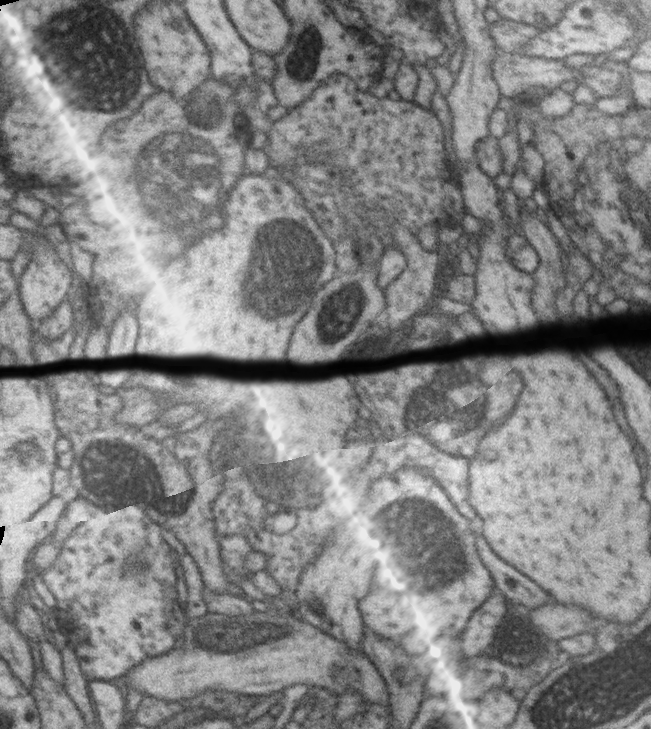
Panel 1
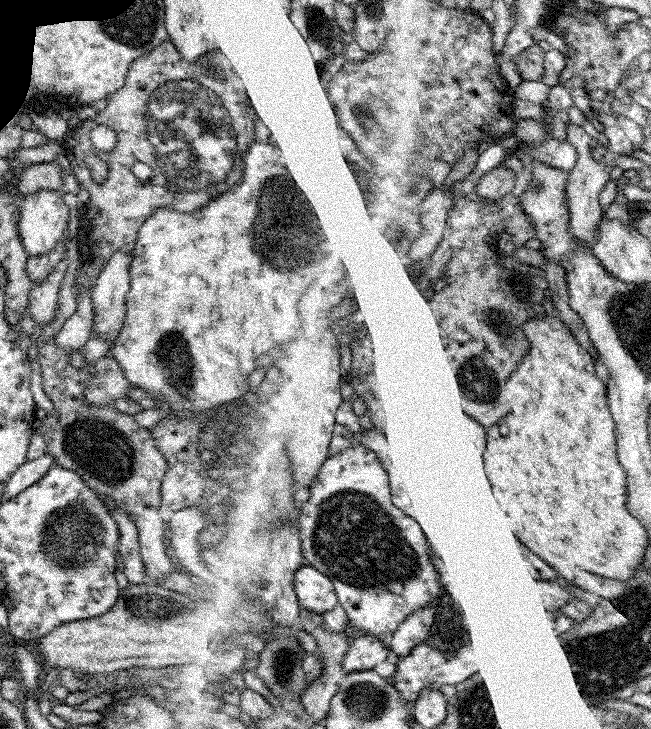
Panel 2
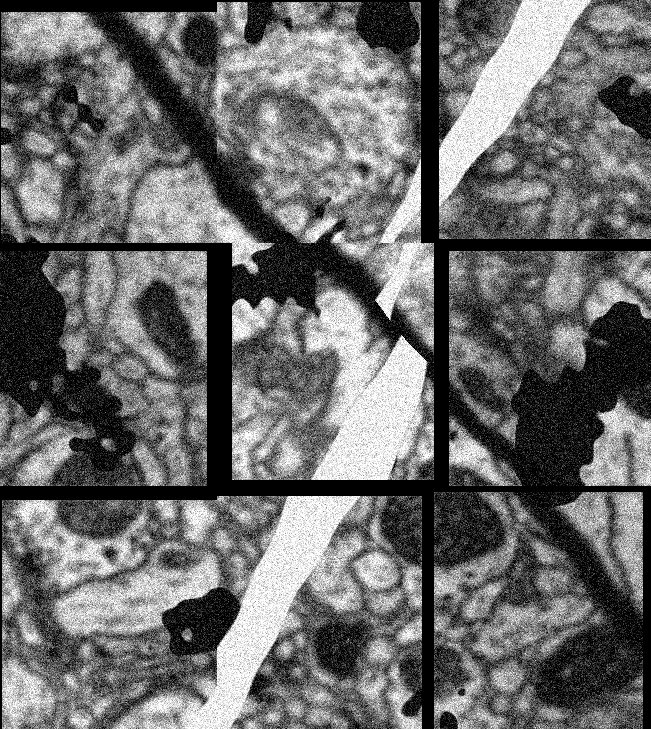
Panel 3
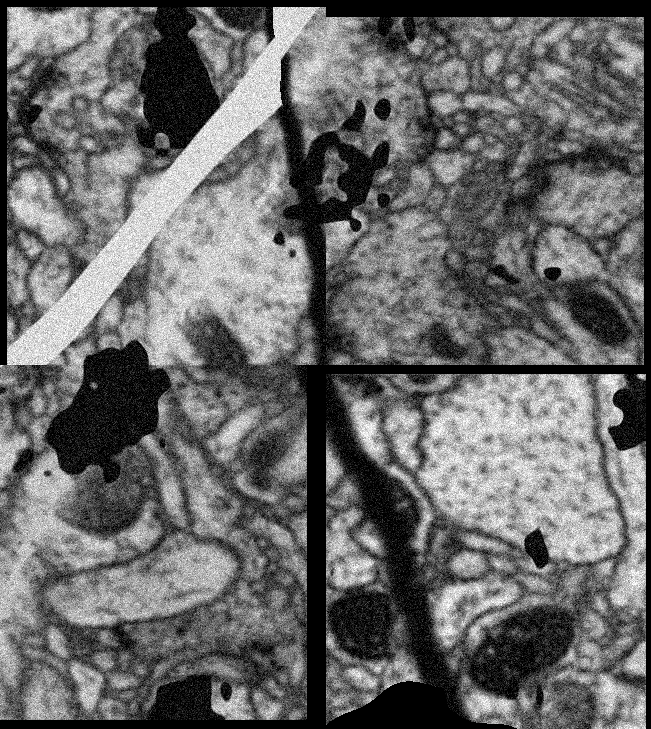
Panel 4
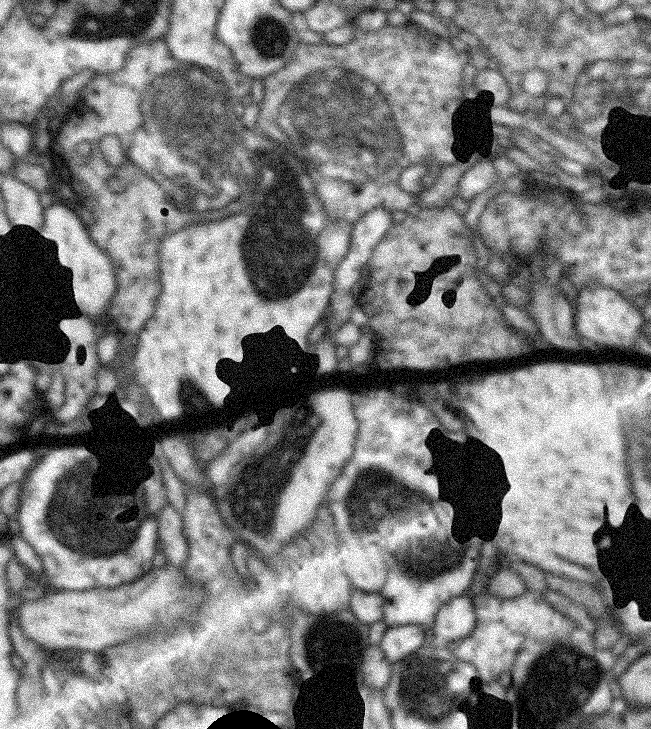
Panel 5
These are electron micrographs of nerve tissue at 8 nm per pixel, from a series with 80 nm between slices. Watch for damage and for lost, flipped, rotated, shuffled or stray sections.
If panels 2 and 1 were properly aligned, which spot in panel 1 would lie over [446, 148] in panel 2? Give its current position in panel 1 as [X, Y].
[402, 247]

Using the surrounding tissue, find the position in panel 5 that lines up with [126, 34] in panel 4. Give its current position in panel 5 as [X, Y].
[159, 76]

